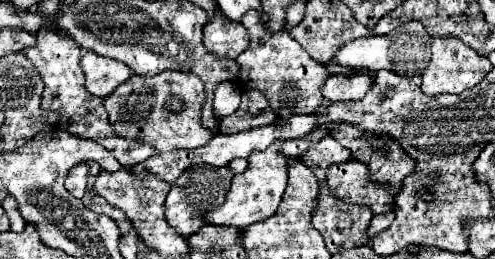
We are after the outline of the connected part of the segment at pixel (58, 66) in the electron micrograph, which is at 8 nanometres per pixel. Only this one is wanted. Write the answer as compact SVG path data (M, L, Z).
M44 28L44 32L36 34L36 46L24 48L22 54L36 66L44 80L44 94L42 94L42 106L48 110L60 112L60 124L58 128L70 134L76 134L80 138L92 138L98 144L102 144L108 150L116 152L116 160L124 166L136 166L138 162L144 162L146 158L154 156L156 148L152 144L144 144L144 140L124 140L124 136L116 136L108 112L104 112L104 102L98 96L92 96L84 88L84 72L80 68L82 50L76 48L76 42L68 36L60 36L60 32L52 32L52 28Z

